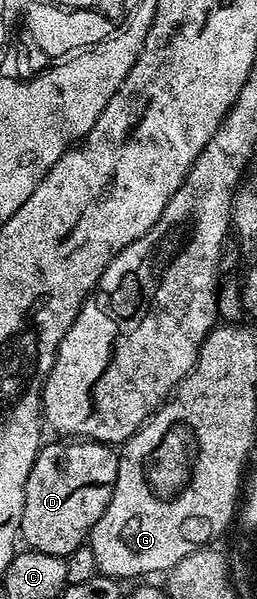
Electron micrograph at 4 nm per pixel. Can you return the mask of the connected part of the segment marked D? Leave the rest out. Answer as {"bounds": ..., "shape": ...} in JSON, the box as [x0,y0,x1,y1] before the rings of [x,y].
{"bounds":[20,439,118,557],"shape":[[[56,439],[53,445],[45,444],[40,454],[34,459],[34,467],[30,467],[30,475],[26,479],[26,499],[22,507],[22,523],[20,537],[29,550],[68,557],[80,545],[89,540],[94,523],[102,519],[110,499],[114,495],[114,483],[118,479],[117,450],[102,441],[76,439],[69,443],[64,439]]]}

